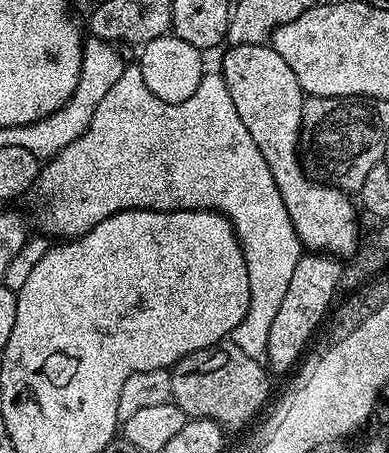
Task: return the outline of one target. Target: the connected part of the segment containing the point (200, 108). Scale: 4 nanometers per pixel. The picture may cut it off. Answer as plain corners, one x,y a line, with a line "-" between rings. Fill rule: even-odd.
207,72
198,90
177,104
168,104
158,97
146,101
152,107
146,123
146,155
130,155
130,167
114,167
114,185
64,185
66,191
60,189
51,212
52,217
62,217
66,201
66,229
53,229
50,235
75,239
102,219
126,209
207,209
227,217
236,230
250,279
250,307
242,323
234,327
230,340
246,355
263,358
268,351
274,315
282,307
294,267
298,267
302,256
300,240
270,167
239,118
223,74
-
76,189
80,189
80,211
76,209

